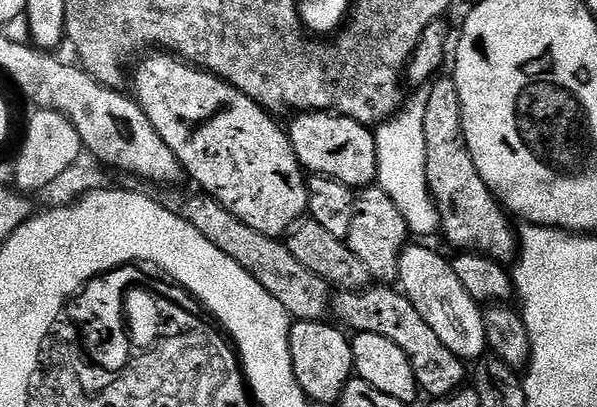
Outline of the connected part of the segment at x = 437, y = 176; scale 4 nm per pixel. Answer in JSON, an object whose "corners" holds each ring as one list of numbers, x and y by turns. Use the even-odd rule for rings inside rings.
{"corners":[[440,76,438,79,430,82,429,88,426,90,429,95,429,103,425,103,425,147,427,148,427,186,431,192,431,197,435,201,435,206,439,212,439,224,441,226,442,236,447,236,447,241,451,245,456,245,454,248,459,251,474,251,496,259,504,259,516,252,517,249,517,233,516,230,511,230,512,218,505,212,502,204,495,200,495,195,485,182,481,179,481,175,477,171,477,167,473,163,473,155,469,155,469,147,465,143,465,135,463,134,463,120,461,119,461,95,457,91,457,83,454,76]]}

